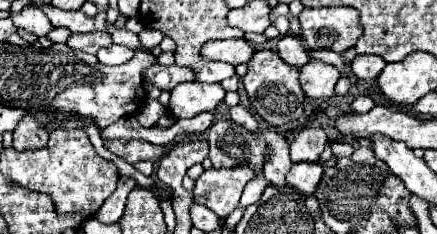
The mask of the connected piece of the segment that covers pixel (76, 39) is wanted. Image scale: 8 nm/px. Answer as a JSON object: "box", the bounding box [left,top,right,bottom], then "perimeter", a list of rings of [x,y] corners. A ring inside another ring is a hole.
{"box":[68,32,112,54],"perimeter":[[[88,32],[88,34],[70,34],[68,42],[70,48],[86,52],[86,54],[96,54],[100,48],[106,48],[112,44],[110,34],[106,32]]]}

